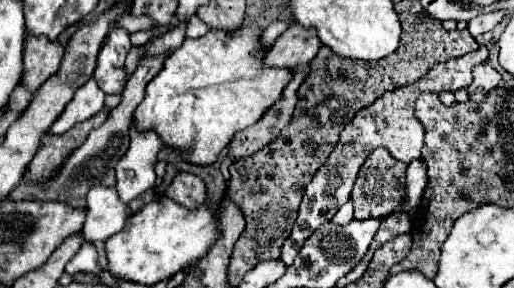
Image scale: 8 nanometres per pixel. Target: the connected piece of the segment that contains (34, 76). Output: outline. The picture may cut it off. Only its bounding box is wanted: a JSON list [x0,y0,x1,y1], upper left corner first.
[23,35,65,91]

